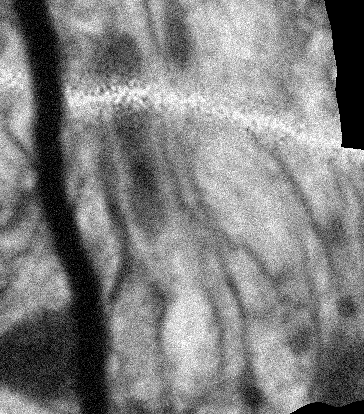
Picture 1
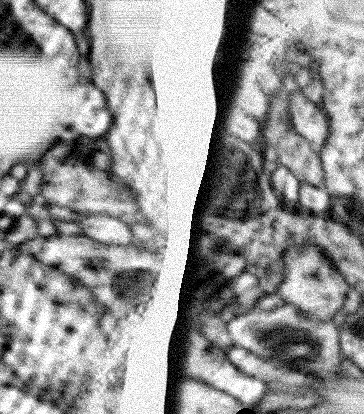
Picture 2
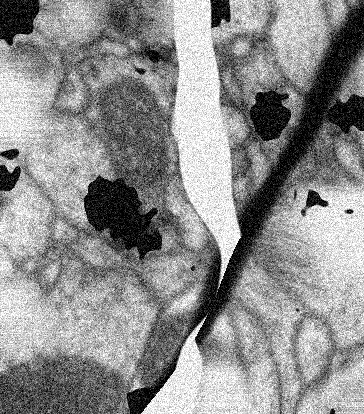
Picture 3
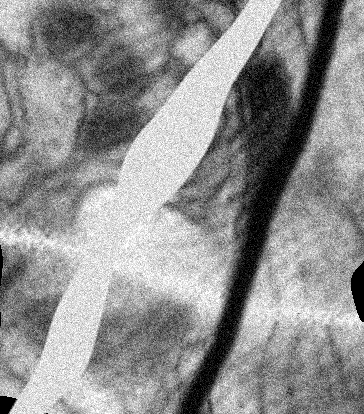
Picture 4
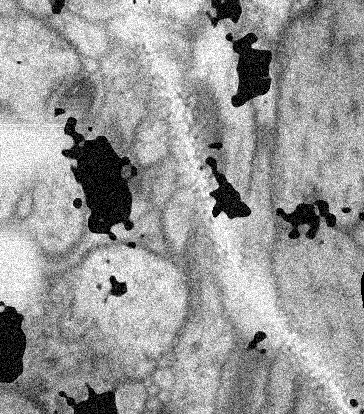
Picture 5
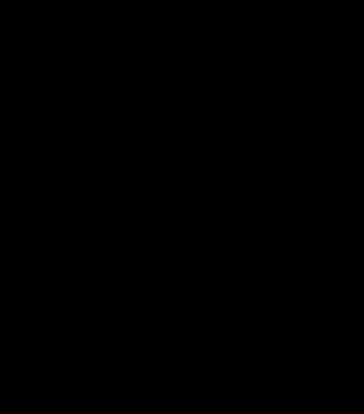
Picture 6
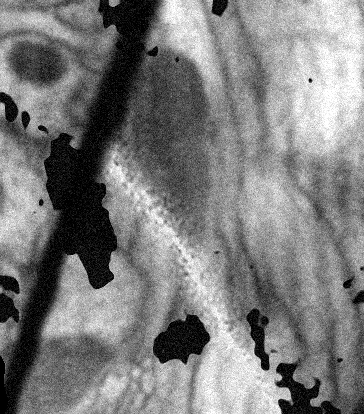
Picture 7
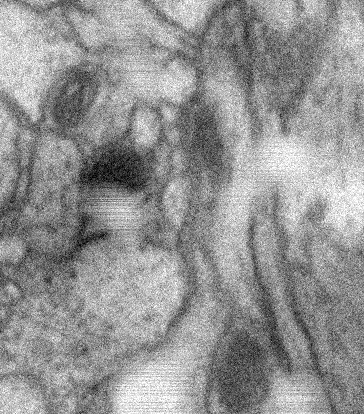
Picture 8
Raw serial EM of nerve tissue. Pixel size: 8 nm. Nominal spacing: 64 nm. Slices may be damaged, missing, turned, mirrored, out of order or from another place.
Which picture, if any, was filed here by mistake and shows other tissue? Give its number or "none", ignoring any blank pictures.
2

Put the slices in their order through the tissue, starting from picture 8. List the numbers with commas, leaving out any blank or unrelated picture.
8, 5, 4, 7, 1, 3

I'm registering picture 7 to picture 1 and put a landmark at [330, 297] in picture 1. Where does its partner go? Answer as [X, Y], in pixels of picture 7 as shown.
[351, 346]

